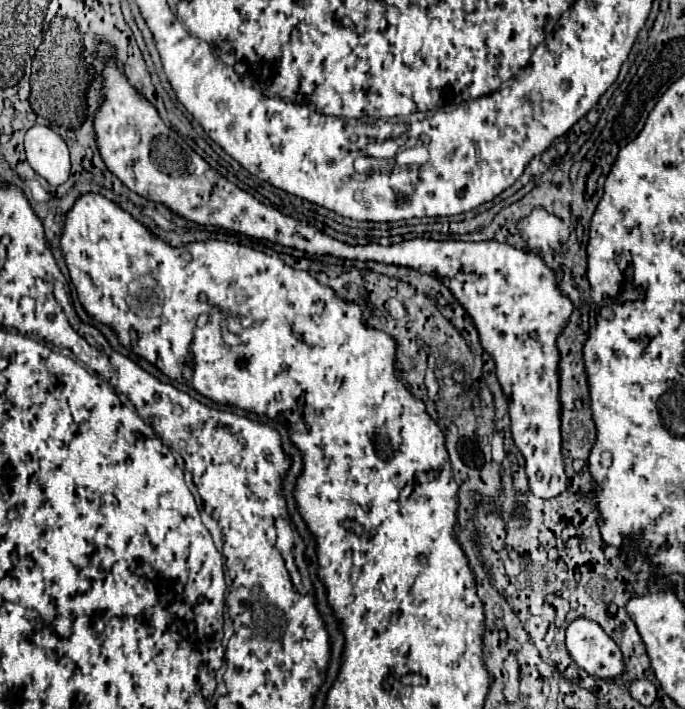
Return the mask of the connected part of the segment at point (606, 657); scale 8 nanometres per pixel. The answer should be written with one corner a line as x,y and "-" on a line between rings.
584,616
572,620
566,628
566,648
574,662
598,678
614,678
625,670
622,652
600,624

